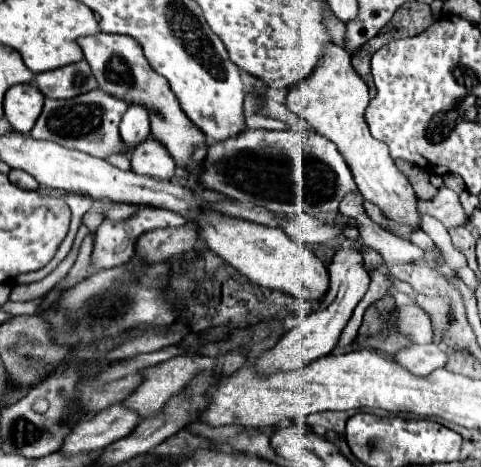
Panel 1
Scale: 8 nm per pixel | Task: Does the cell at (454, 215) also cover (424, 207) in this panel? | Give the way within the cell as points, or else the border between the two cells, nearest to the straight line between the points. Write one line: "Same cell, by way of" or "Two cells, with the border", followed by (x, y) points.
Same cell, by way of (442, 211)

